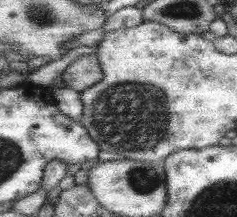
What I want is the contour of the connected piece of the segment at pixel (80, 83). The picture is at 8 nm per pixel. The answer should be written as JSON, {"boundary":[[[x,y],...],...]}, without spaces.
{"boundary":[[[96,53],[79,56],[61,74],[61,78],[68,88],[77,90],[80,93],[98,84],[103,76],[104,73]]]}

